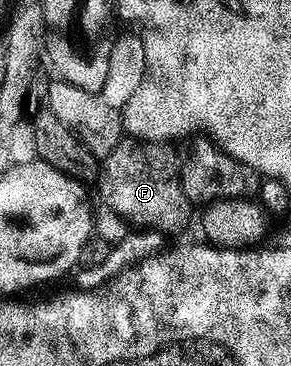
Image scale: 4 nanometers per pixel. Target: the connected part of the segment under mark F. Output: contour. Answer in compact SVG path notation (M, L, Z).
M124 138L113 146L108 155L103 157L99 165L99 175L94 181L94 187L100 191L100 200L105 209L118 213L129 225L140 230L153 232L180 232L188 224L188 219L194 211L193 205L186 198L180 185L180 166L178 152L172 149L173 145L159 140L138 140Z

